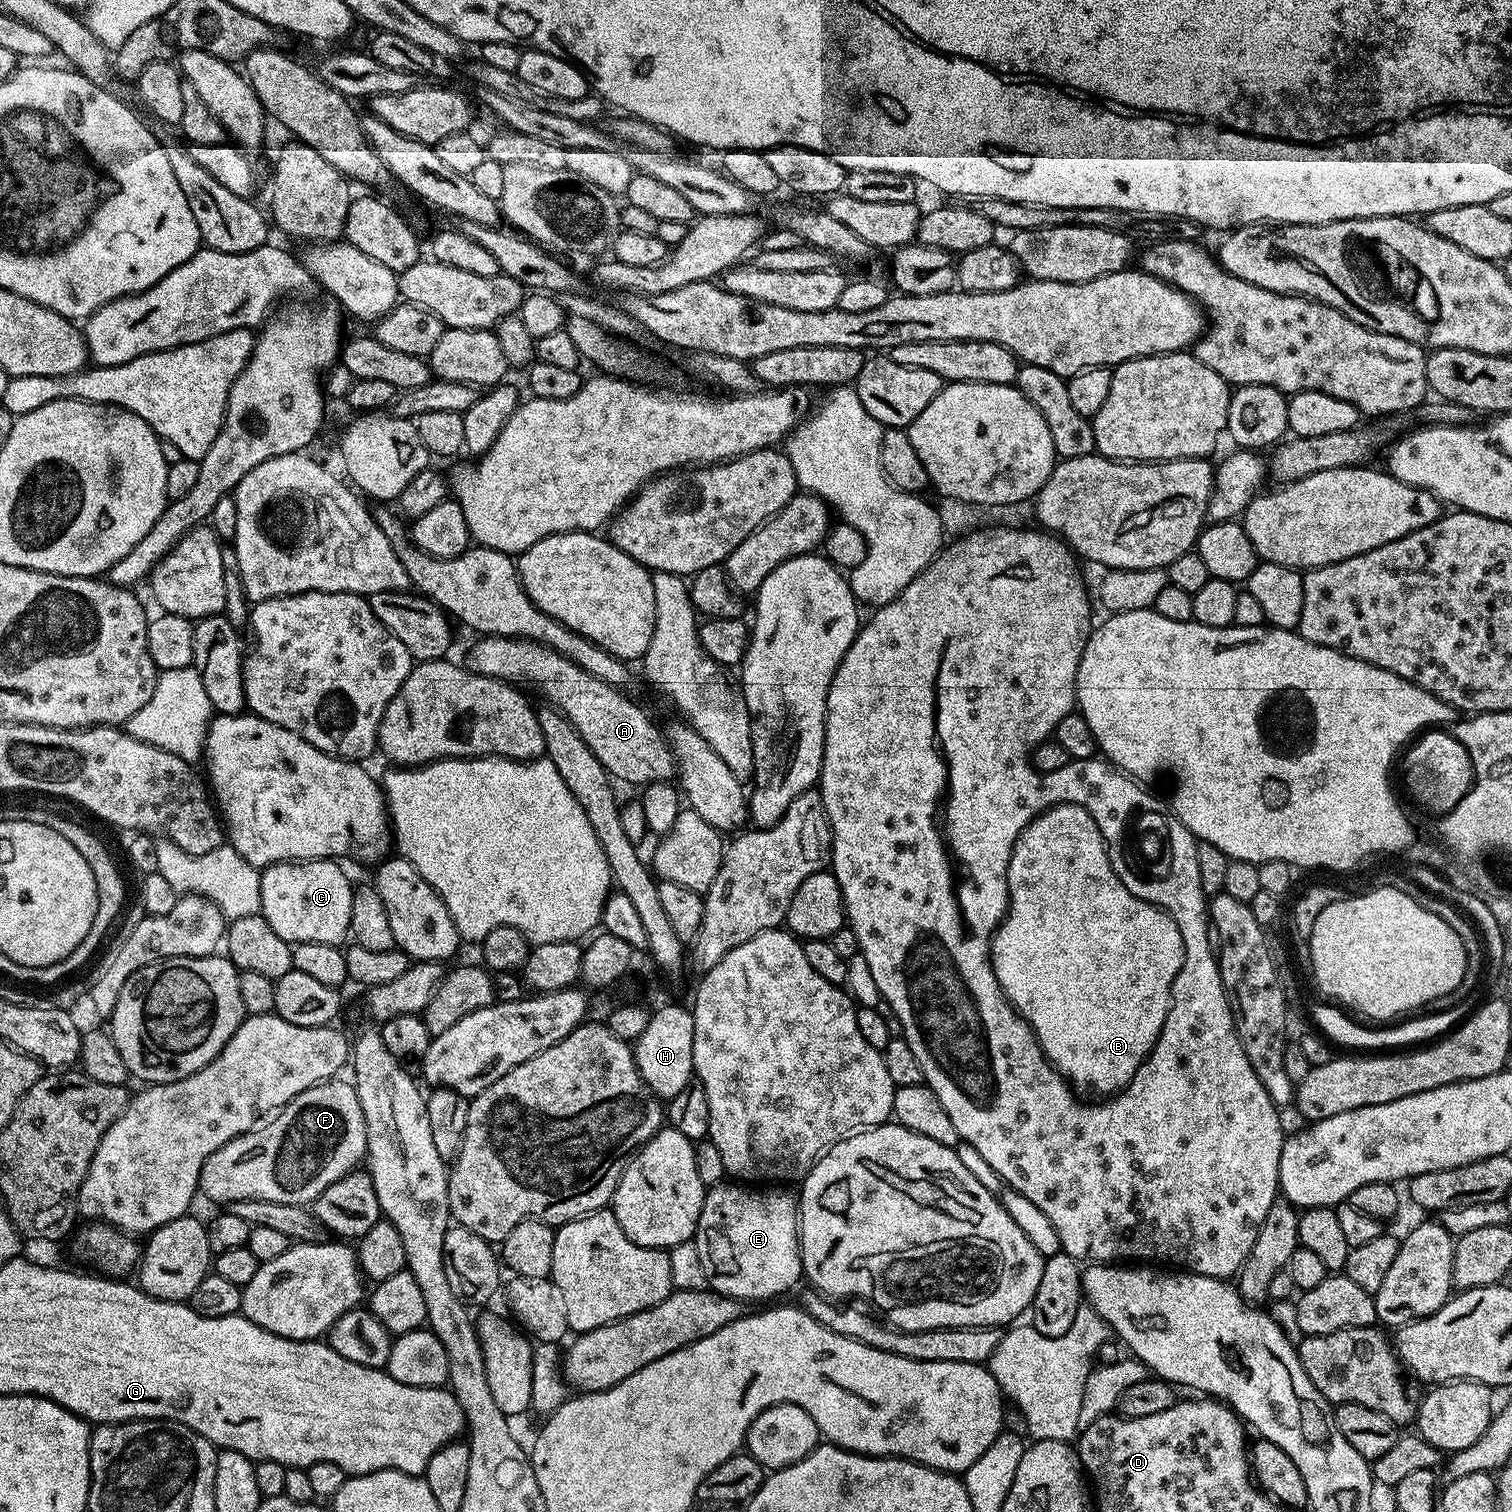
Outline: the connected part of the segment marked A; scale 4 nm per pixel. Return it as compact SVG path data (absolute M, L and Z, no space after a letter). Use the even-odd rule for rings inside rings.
M484 636L477 640L480 641L468 652L467 667L491 680L506 680L517 686L533 684L548 699L545 701L582 734L582 742L594 750L594 758L602 762L609 776L637 786L673 779L677 766L667 735L652 724L651 718L630 697L623 696L621 689L594 678L594 674L586 674L570 658L533 640L506 636ZM508 656L520 656L520 664L511 664Z

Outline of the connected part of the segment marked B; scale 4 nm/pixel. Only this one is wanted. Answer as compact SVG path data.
M1054 804L1029 822L1016 840L1014 850L1010 854L1008 911L992 934L990 959L992 972L996 975L1004 999L1032 1027L1032 1032L1042 1046L1048 1061L1077 1089L1089 1088L1090 1091L1097 1092L1097 1097L1108 1098L1124 1091L1124 1087L1132 1081L1134 1074L1158 1042L1160 1031L1166 1022L1168 1007L1172 1004L1172 983L1182 970L1184 947L1182 934L1176 923L1172 921L1172 917L1163 908L1157 908L1156 905L1148 904L1142 898L1135 896L1118 878L1112 860L1108 857L1108 845L1105 844L1098 830L1098 822L1094 822L1092 815L1080 804Z

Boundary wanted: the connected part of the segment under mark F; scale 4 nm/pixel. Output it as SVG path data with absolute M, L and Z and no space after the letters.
M333 1078L295 1096L263 1126L214 1150L202 1166L199 1191L220 1204L216 1206L236 1200L308 1206L332 1183L359 1169L367 1154L362 1102L347 1079Z

